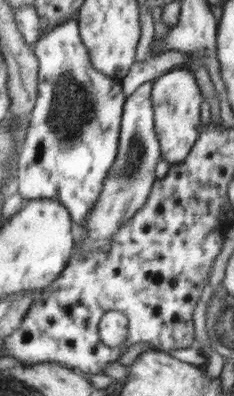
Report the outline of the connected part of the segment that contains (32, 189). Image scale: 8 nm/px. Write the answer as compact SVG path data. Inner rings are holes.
M69 20L65 24L59 24L57 28L53 28L51 32L43 34L39 42L35 44L35 54L39 59L39 92L36 108L34 109L31 123L29 126L28 136L25 144L20 150L20 158L18 161L18 174L16 188L24 201L35 199L53 198L61 200L67 206L71 214L71 218L78 225L85 225L87 219L90 218L91 211L95 210L95 203L99 202L99 195L103 194L103 178L106 178L107 172L114 162L117 154L117 143L119 142L119 131L121 128L122 108L125 104L126 97L121 92L120 81L113 80L103 72L99 72L91 62L90 50L82 40L80 32L80 24L78 20Z

